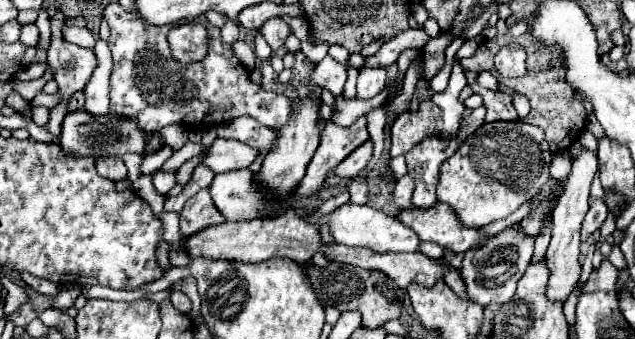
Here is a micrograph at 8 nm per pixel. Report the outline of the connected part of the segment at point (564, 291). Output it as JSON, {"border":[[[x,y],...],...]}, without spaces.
{"border":[[[583,148],[575,158],[573,158],[573,168],[571,174],[565,182],[565,190],[553,210],[553,228],[551,228],[551,242],[547,248],[547,258],[545,264],[549,268],[549,282],[547,282],[547,290],[545,296],[551,302],[561,302],[565,304],[565,300],[569,298],[569,294],[573,292],[575,284],[579,282],[581,276],[581,264],[579,264],[579,232],[581,232],[581,224],[583,218],[589,210],[589,188],[593,182],[593,176],[597,172],[599,164],[597,164],[597,154]]]}

